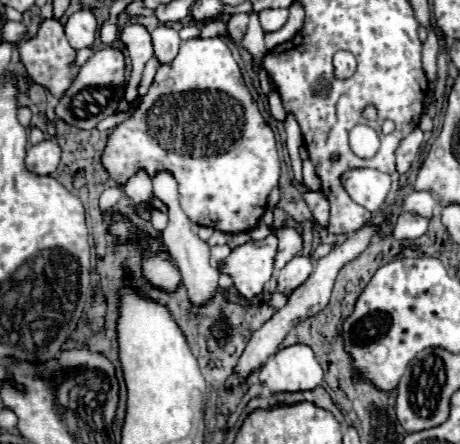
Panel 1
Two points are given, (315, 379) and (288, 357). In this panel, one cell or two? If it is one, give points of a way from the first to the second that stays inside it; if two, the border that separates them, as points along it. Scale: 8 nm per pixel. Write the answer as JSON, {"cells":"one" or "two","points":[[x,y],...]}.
{"cells":"one","points":[[304,364]]}

